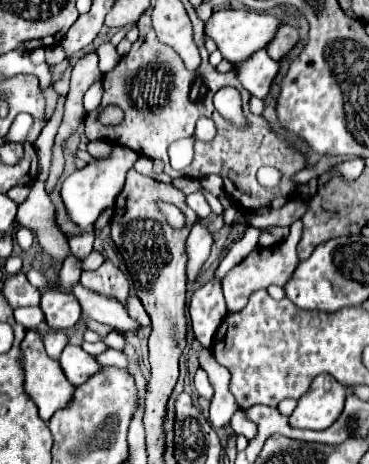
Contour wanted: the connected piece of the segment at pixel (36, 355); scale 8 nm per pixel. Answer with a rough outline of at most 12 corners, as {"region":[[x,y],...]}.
{"region":[[27,331],[25,391],[47,423],[73,401],[59,361],[45,353],[41,335]]}

